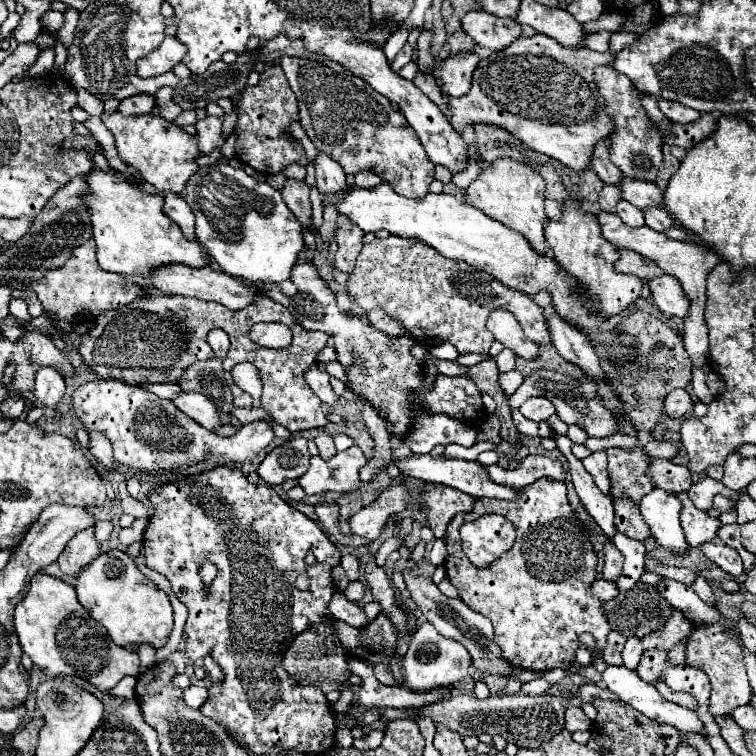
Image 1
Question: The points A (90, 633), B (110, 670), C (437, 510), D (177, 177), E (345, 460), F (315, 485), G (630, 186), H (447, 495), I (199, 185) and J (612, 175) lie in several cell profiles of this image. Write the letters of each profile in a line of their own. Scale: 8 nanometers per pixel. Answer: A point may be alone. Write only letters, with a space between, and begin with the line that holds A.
A B
C H
D
E F
G
I
J

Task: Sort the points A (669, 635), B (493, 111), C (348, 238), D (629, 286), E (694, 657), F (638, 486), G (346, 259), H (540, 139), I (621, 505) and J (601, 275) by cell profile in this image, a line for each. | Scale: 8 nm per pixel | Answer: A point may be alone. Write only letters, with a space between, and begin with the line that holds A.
A
B H
C G
D J
E
F
I

